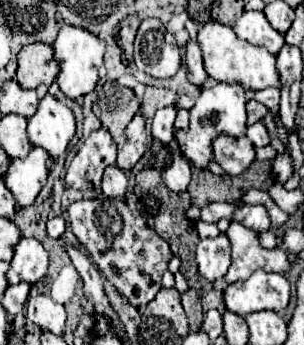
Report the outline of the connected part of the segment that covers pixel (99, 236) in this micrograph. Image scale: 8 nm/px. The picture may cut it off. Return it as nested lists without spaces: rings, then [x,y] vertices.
[[[96,197],[76,201],[68,207],[68,215],[76,239],[86,247],[90,259],[104,273],[104,277],[116,287],[126,303],[134,305],[136,309],[144,309],[162,289],[162,275],[172,259],[168,243],[154,229],[140,223],[124,199]]]

